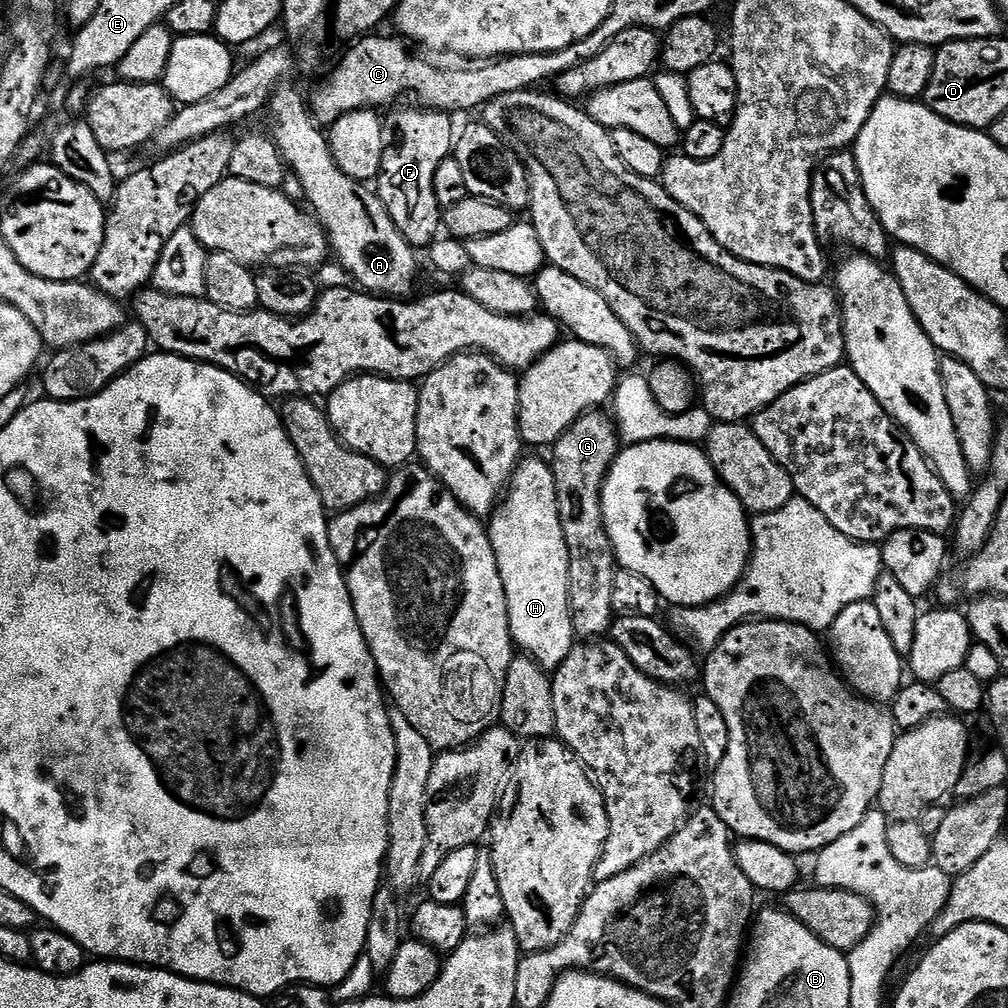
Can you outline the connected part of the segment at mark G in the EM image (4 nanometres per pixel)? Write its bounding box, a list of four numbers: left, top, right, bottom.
[550,410,621,642]

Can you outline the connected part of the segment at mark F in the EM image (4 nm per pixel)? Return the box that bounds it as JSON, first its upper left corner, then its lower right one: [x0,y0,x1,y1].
[378,106,454,250]

